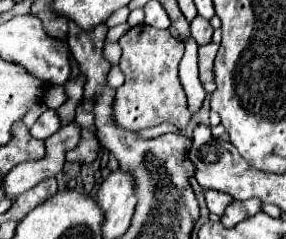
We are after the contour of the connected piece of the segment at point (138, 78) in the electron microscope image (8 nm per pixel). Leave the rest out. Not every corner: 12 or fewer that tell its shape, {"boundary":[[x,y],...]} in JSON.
{"boundary":[[136,25],[120,37],[114,119],[140,131],[190,121],[184,41]]}

